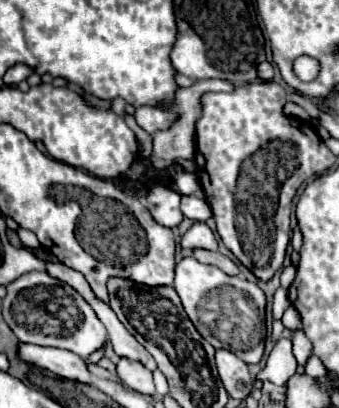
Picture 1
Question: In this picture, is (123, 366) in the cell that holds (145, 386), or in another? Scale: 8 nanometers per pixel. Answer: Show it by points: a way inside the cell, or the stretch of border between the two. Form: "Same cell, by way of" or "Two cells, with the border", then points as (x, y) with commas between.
Same cell, by way of (138, 373)

